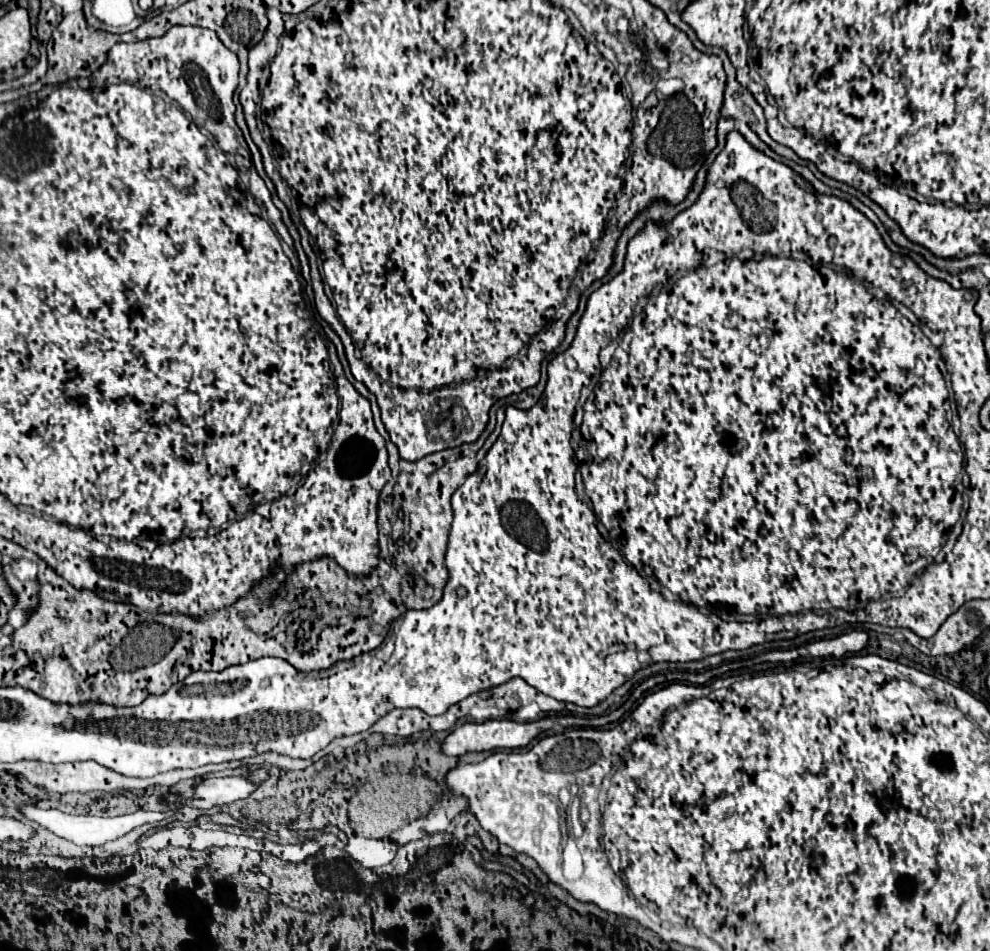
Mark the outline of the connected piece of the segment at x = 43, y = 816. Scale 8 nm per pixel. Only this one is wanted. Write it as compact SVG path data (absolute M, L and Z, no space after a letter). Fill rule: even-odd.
M179 802L175 806L175 810L165 810L165 812L151 812L151 810L137 810L137 812L131 812L131 814L121 814L121 816L113 816L113 818L107 818L107 816L73 816L73 814L65 814L61 810L41 810L37 806L25 806L21 812L25 814L27 820L33 820L37 822L41 828L61 836L61 838L67 838L75 844L85 844L85 846L103 846L105 842L111 842L111 840L117 840L121 836L125 836L127 832L131 832L133 828L141 826L141 824L147 824L147 822L161 822L169 816L173 816L177 810L181 810L185 806L185 802Z

